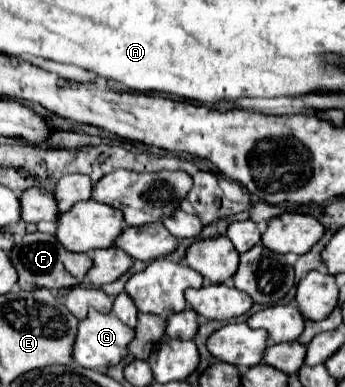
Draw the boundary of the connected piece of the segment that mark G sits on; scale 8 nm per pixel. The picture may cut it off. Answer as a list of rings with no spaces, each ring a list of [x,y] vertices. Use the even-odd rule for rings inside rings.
[[[90,311],[90,315],[80,321],[74,361],[96,371],[118,365],[134,335],[134,329],[124,325],[116,315]]]

